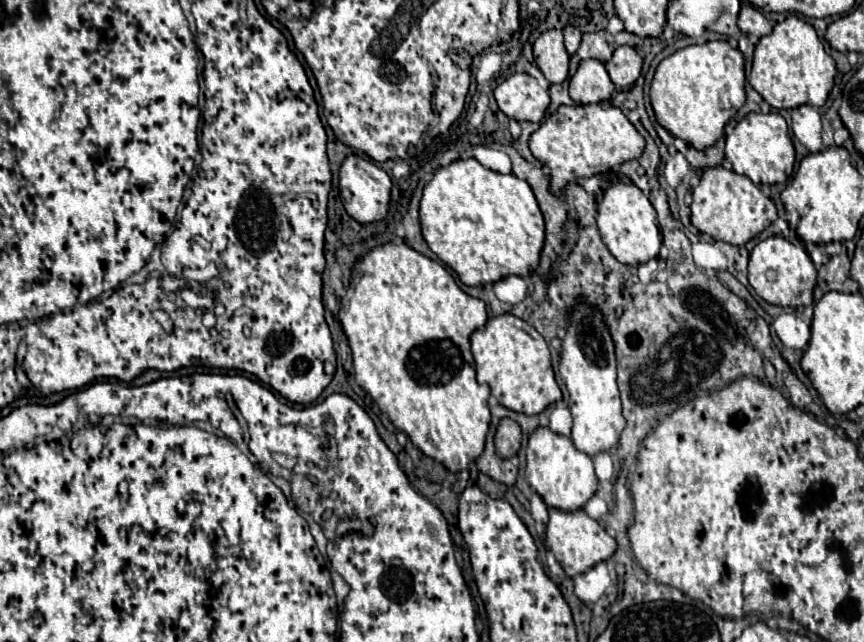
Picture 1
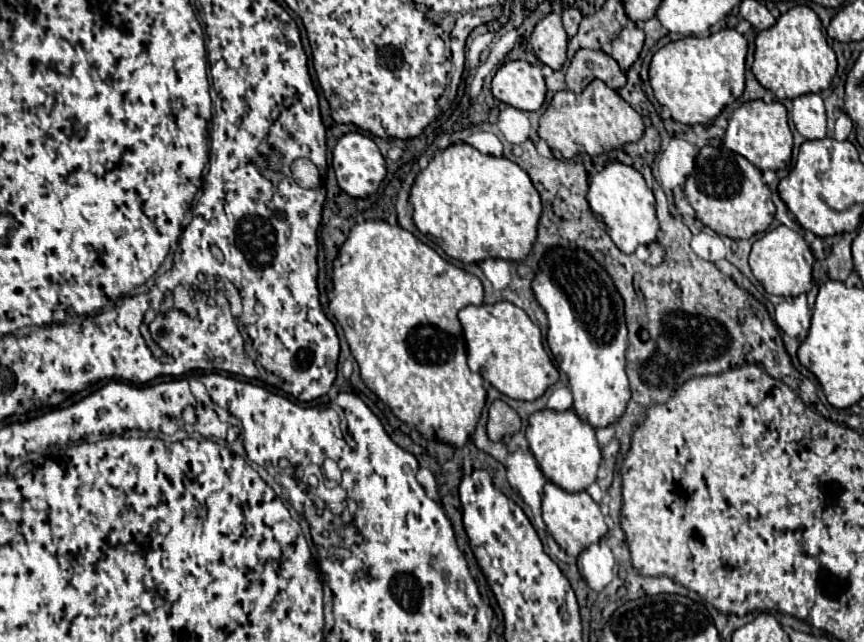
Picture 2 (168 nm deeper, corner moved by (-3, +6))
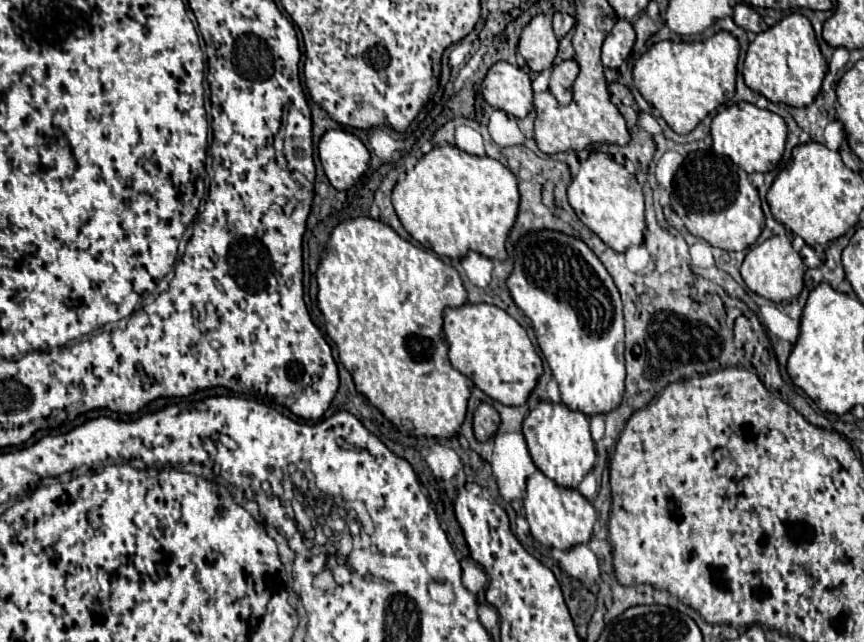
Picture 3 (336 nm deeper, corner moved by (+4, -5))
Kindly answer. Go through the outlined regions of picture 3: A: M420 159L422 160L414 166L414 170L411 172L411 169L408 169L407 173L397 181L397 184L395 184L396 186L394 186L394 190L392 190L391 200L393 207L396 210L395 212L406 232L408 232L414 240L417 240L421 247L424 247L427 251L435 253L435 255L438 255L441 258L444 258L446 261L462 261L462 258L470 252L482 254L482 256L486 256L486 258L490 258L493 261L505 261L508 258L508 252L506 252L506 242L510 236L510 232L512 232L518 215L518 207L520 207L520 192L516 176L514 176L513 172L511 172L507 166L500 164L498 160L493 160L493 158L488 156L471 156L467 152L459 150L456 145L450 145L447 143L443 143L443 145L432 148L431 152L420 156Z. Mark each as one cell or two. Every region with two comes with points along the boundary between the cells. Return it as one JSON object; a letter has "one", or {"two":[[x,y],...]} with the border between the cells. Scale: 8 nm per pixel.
{"A":"one"}

